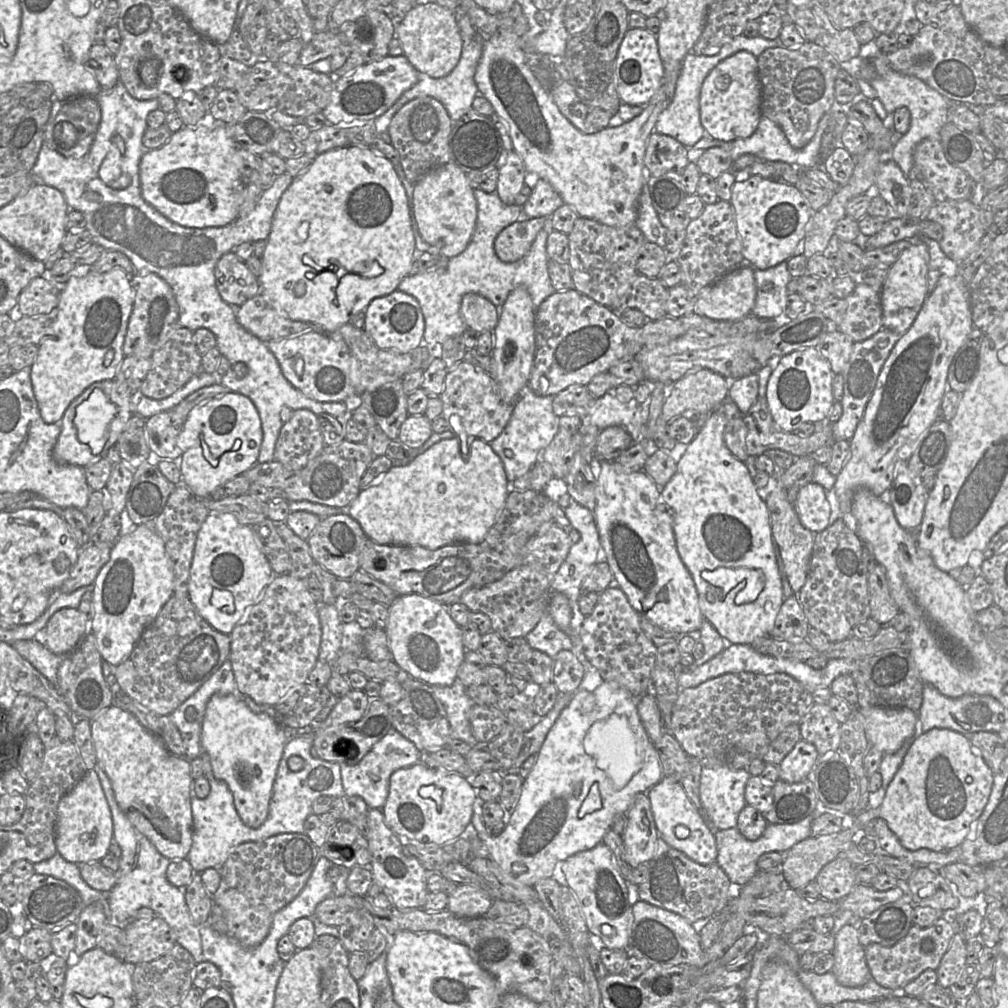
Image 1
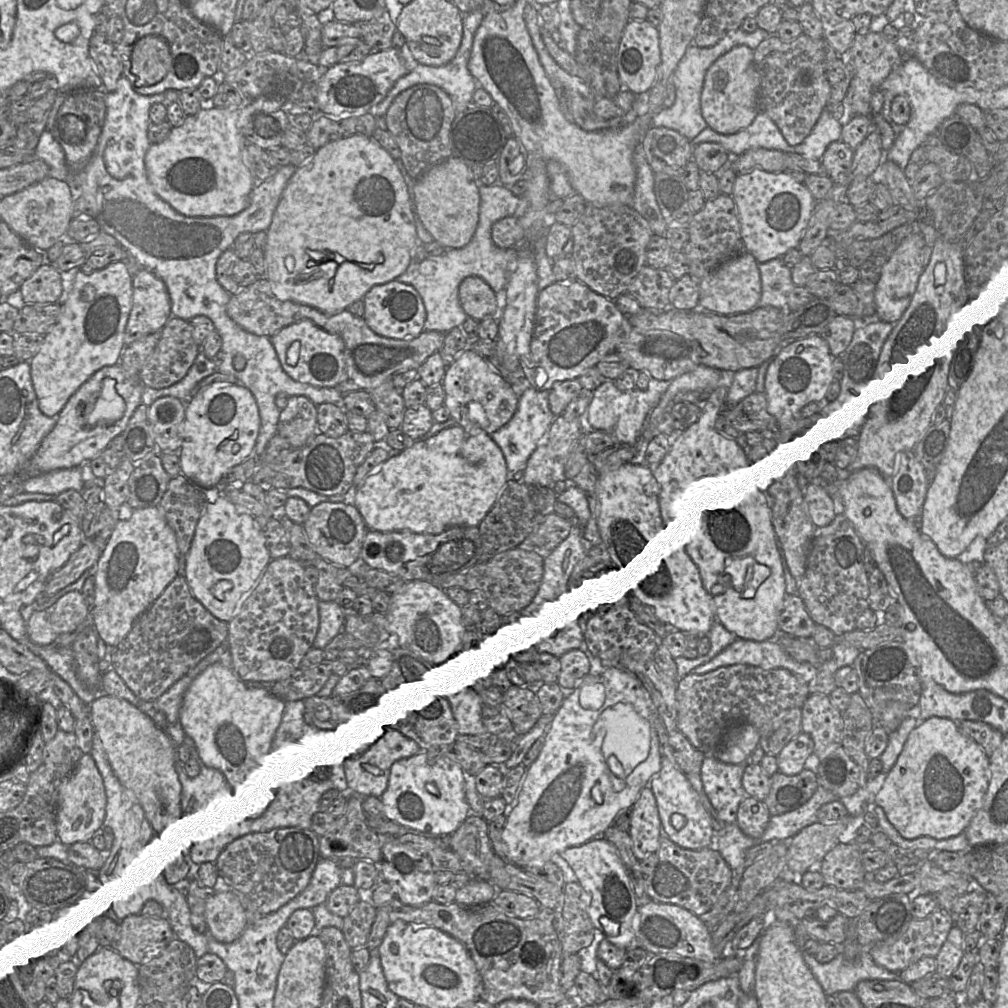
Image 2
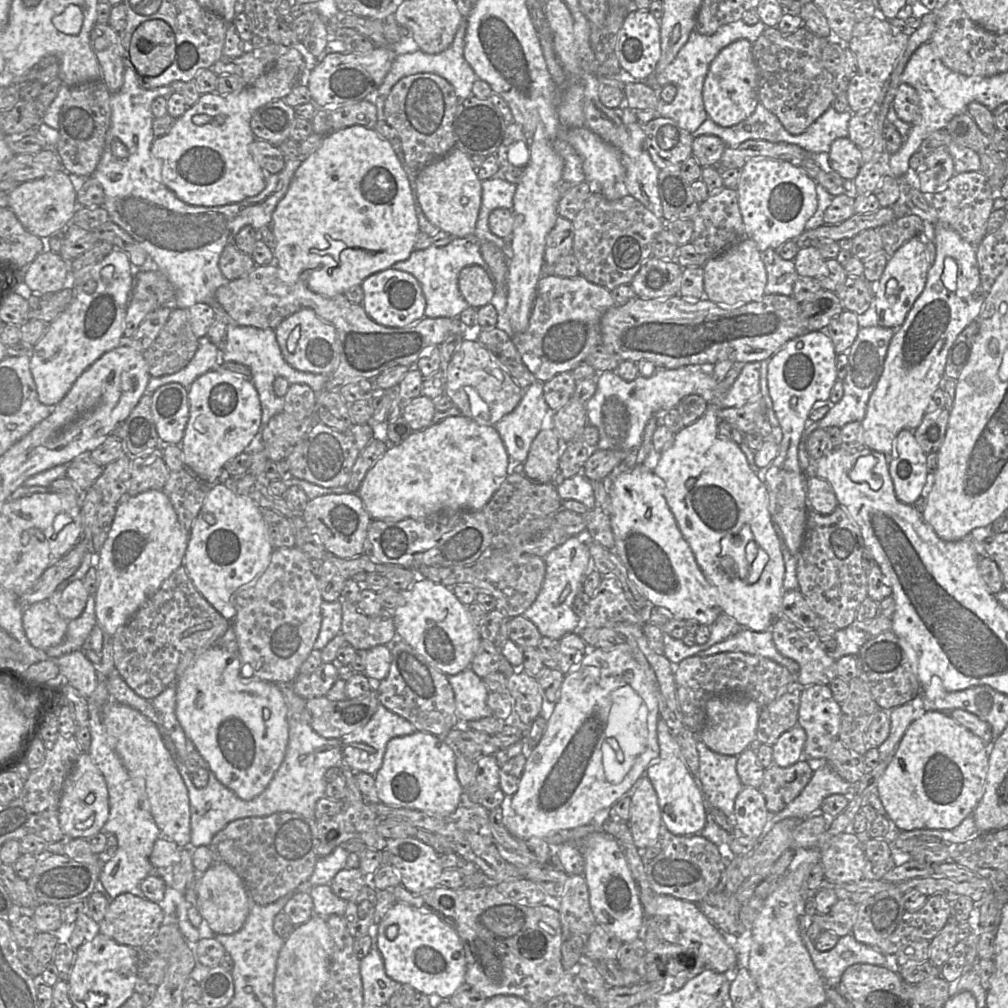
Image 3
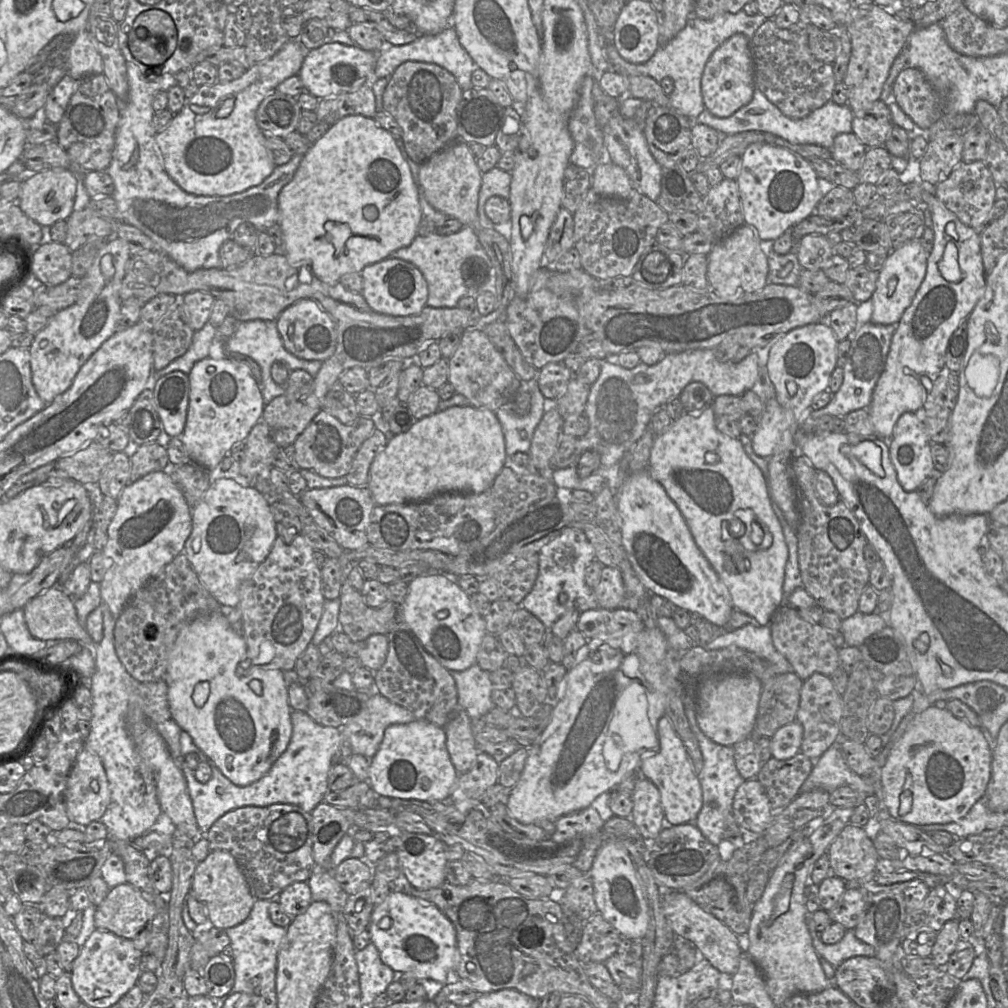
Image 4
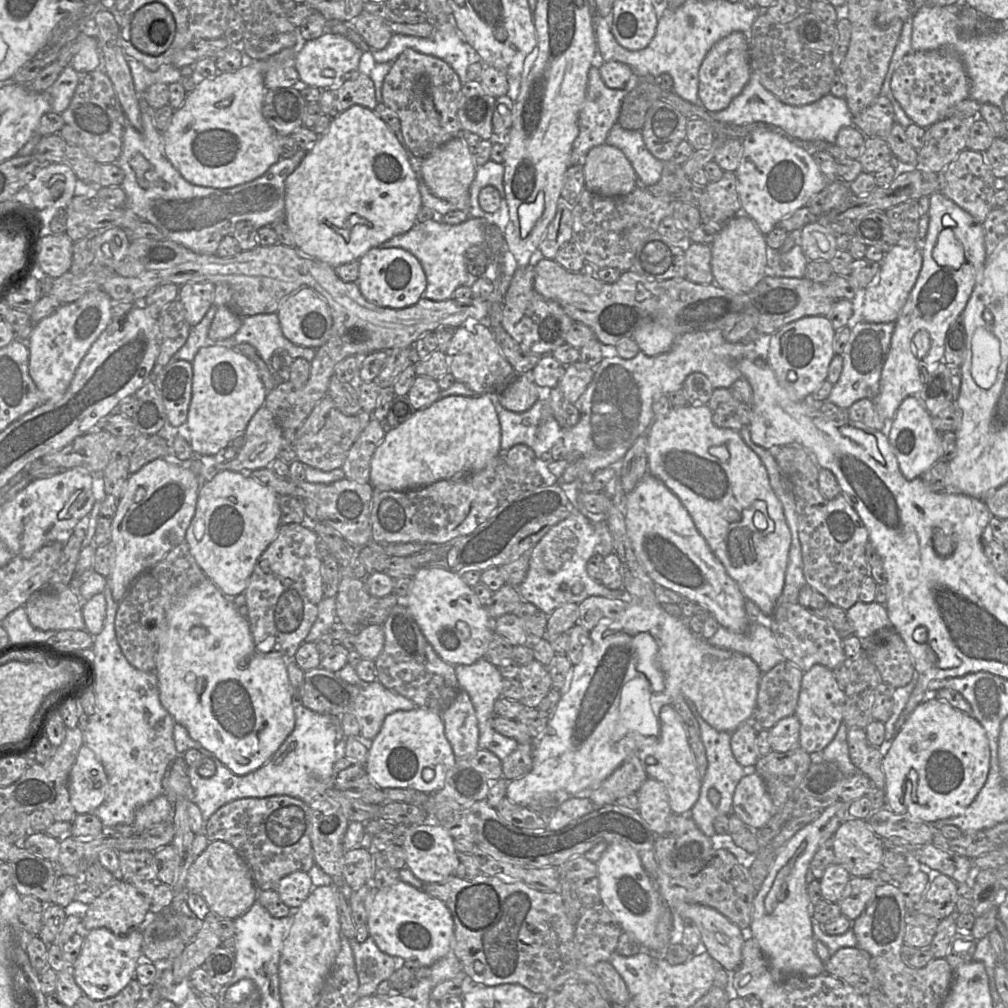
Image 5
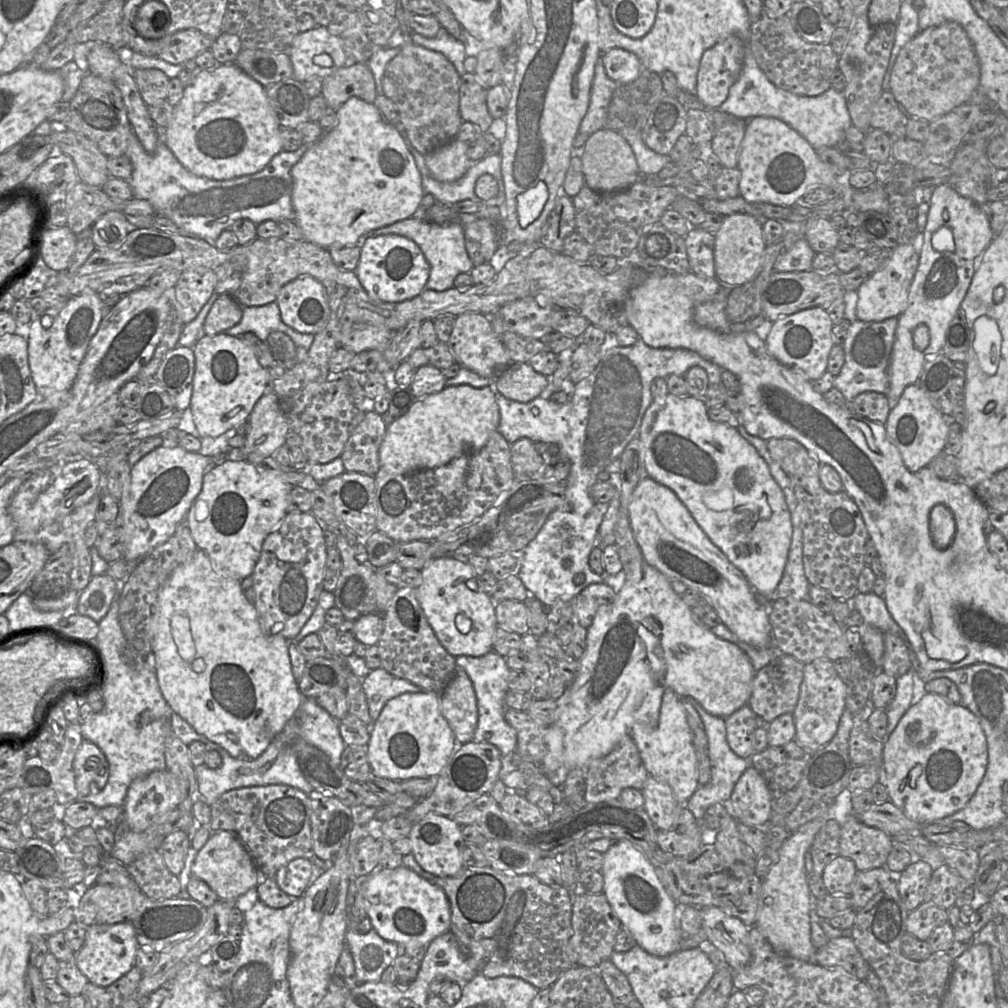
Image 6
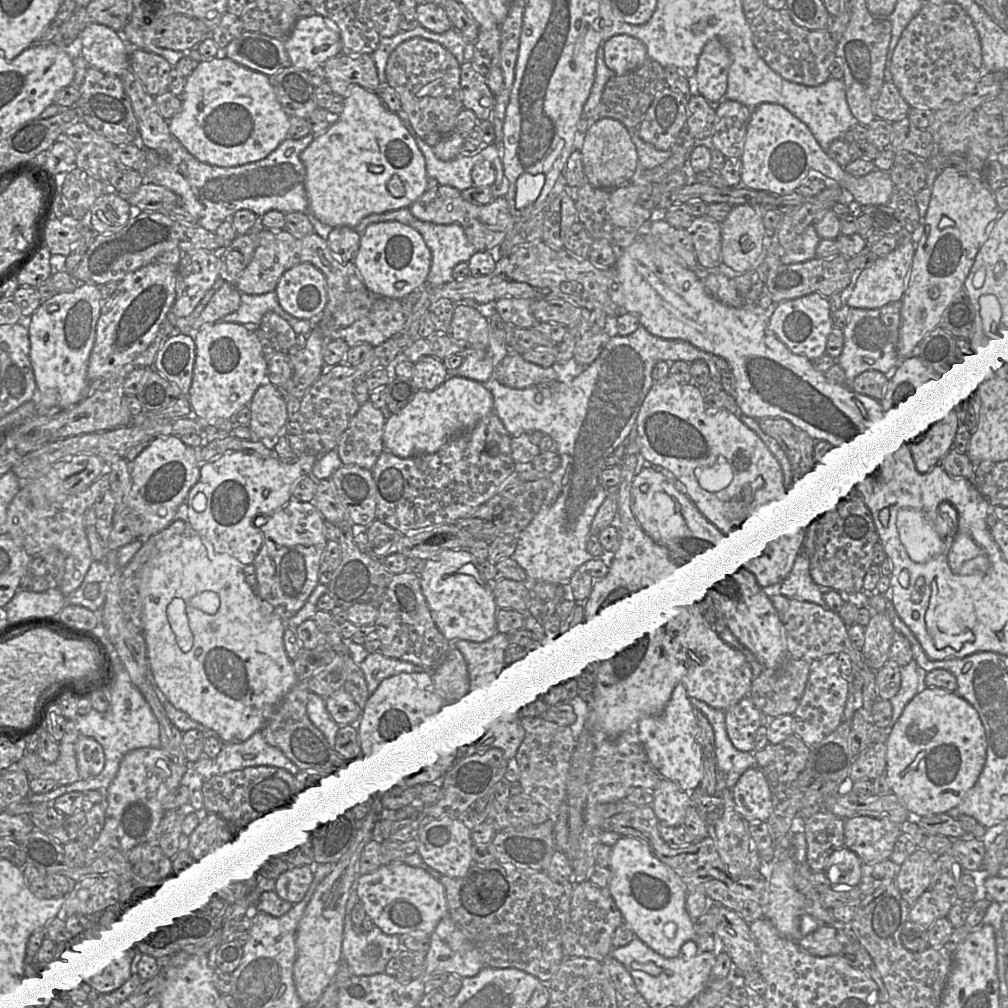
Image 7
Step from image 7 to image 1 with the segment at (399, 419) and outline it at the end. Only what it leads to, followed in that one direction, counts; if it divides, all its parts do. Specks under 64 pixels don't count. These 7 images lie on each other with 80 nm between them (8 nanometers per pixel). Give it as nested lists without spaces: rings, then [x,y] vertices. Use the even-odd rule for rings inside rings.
[[[456,435],[438,441],[405,466],[392,466],[381,478],[360,491],[349,508],[349,514],[363,529],[367,538],[381,545],[418,545],[438,549],[448,544],[480,544],[495,524],[507,498],[510,485],[502,460],[491,445],[474,439],[468,453],[462,454]]]

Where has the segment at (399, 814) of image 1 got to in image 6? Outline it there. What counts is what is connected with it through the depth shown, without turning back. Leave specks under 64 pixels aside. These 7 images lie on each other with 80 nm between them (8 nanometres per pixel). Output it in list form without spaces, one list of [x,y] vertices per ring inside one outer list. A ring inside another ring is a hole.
[[[419,689],[394,697],[385,704],[373,724],[368,742],[367,757],[375,776],[396,781],[439,776],[458,747],[441,712],[441,696]]]

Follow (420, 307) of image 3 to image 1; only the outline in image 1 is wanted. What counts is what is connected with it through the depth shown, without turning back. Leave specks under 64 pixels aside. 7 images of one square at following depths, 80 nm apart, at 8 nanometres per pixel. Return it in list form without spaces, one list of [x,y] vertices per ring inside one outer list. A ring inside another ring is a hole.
[[[396,289],[388,295],[374,298],[366,306],[364,329],[378,348],[401,354],[411,353],[422,345],[424,317],[416,298]]]

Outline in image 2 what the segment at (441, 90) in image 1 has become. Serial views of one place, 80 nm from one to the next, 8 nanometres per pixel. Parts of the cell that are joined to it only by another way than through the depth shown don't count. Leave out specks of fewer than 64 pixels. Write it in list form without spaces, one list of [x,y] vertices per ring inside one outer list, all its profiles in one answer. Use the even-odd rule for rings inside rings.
[[[481,10],[472,11],[464,15],[462,41],[455,57],[448,64],[438,67],[418,64],[414,70],[407,73],[395,83],[387,96],[373,109],[372,114],[376,117],[377,128],[387,129],[385,115],[391,103],[397,95],[416,84],[427,83],[443,89],[449,95],[456,114],[464,110],[471,102],[473,102],[473,93],[478,84],[474,76],[471,74],[468,64],[474,36],[481,24],[483,16]]]

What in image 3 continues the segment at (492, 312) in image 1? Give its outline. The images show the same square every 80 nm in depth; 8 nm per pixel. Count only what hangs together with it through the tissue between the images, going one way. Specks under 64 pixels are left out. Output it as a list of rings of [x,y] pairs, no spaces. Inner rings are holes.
[[[468,265],[460,271],[458,286],[468,306],[474,309],[490,304],[495,294],[491,276],[478,265]]]

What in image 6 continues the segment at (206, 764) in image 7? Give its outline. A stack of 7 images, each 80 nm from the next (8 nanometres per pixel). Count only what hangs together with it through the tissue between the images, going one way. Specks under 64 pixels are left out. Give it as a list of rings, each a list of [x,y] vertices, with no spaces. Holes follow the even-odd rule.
[[[275,738],[267,749],[256,759],[234,758],[222,747],[219,747],[219,754],[222,757],[220,767],[210,769],[203,764],[194,768],[199,799],[209,806],[225,792],[243,787],[284,784],[295,787],[308,796],[316,790],[301,771],[297,756],[291,746],[288,746],[279,738]]]

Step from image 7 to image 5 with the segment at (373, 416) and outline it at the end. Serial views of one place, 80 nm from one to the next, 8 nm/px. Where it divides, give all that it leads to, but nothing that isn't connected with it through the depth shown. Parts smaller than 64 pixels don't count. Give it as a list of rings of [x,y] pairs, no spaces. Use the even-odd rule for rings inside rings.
[[[372,417],[347,454],[342,466],[345,478],[360,483],[369,482],[371,459],[385,434],[382,424]]]

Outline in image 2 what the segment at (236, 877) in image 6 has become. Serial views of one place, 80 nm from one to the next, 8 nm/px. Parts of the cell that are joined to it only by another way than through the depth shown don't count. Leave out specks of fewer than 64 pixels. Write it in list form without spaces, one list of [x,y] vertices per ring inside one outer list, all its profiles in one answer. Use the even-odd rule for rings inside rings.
[[[232,890],[210,892],[205,922],[209,933],[219,942],[236,940],[247,926],[246,913],[237,894]]]

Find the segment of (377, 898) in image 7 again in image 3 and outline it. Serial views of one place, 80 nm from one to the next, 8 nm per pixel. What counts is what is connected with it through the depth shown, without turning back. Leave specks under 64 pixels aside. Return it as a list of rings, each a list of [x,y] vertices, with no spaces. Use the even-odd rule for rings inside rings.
[[[396,902],[379,923],[377,946],[381,953],[386,974],[400,984],[411,985],[416,992],[427,996],[438,994],[444,1001],[465,983],[466,956],[461,939],[455,929],[432,911],[420,911],[406,902]],[[389,925],[397,926],[397,935],[389,939],[386,929]]]

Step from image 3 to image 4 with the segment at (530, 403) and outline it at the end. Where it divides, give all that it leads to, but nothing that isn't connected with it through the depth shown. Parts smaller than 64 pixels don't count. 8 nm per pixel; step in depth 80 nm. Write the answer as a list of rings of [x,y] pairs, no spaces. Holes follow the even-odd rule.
[[[535,380],[524,385],[531,394],[530,410],[527,414],[516,414],[512,410],[511,402],[501,406],[495,413],[502,428],[508,457],[517,452],[529,454],[534,431],[550,404],[543,397]]]

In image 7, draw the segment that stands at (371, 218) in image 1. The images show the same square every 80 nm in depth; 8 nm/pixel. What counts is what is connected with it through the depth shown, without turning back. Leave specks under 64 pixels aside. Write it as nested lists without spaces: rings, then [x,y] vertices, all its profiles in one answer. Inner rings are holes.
[[[359,85],[353,86],[346,94],[338,120],[312,141],[301,153],[300,159],[306,170],[305,188],[311,214],[327,228],[355,228],[369,215],[409,208],[429,188],[425,159],[414,137],[398,114],[384,106],[376,92]],[[393,175],[397,175],[403,183],[404,193],[399,197],[393,196],[388,188]]]

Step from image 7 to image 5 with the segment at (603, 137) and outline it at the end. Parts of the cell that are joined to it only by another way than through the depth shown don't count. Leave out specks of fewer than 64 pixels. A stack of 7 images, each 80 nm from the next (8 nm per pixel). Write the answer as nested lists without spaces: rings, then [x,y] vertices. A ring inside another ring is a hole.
[[[607,143],[593,147],[584,158],[585,189],[617,197],[637,187],[635,171],[624,153]]]

